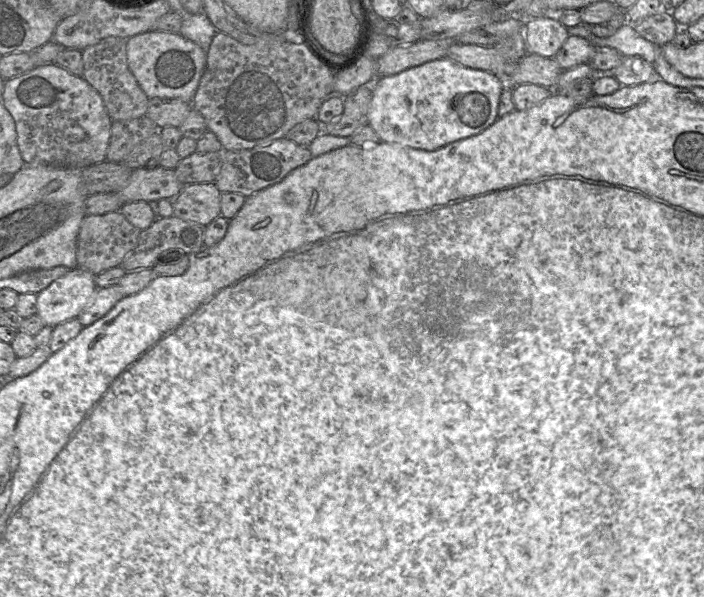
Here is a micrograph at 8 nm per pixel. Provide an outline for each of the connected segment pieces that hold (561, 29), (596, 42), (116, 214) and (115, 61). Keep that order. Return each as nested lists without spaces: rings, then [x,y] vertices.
[[[552,14],[526,19],[523,34],[527,53],[547,58],[555,57],[570,36],[568,29]]]
[[[624,22],[610,37],[586,37],[594,47],[610,47],[616,49],[622,56],[641,57],[653,64],[658,56],[659,47],[640,36],[633,25]]]
[[[119,210],[100,215],[86,215],[77,237],[78,267],[84,268],[96,276],[108,269],[120,266],[136,247],[139,234],[140,230],[133,226]]]
[[[109,37],[81,51],[82,77],[99,93],[112,121],[131,120],[146,115],[149,98],[142,91],[127,64],[128,39]]]

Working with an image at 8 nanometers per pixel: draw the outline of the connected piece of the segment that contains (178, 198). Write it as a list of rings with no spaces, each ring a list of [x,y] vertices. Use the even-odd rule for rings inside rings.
[[[214,182],[183,186],[172,199],[173,216],[206,227],[221,215],[221,194]]]

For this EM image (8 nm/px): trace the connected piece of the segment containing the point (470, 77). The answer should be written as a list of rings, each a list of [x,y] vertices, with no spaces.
[[[448,58],[430,61],[396,75],[379,77],[372,83],[367,125],[375,131],[380,142],[435,151],[477,135],[491,126],[498,119],[498,106],[505,81],[503,77],[464,67]]]

